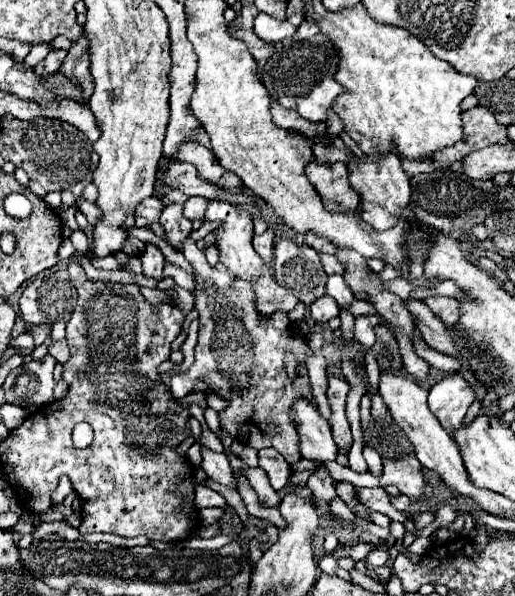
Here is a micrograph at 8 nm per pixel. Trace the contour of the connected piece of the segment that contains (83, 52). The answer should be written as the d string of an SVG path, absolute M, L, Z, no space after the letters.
M82 35L70 49L68 55L60 67L60 73L66 73L70 81L78 81L82 85L82 97L90 99L94 91L94 81L90 75L90 47L88 47L88 37Z

